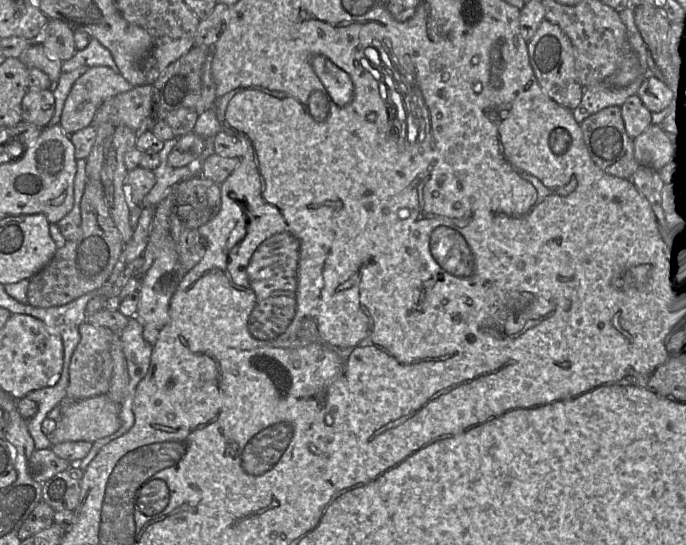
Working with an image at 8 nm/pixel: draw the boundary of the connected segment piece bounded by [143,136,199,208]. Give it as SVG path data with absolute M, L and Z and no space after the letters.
M177 137L164 141L163 148L159 152L160 164L153 169L156 182L143 202L144 206L155 208L166 195L173 190L178 183L191 177L199 169L199 166L183 166L173 168L168 164L168 155L177 143Z

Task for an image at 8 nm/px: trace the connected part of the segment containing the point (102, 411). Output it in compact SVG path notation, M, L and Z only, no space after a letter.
M99 395L79 401L72 401L62 408L62 415L58 420L58 425L49 439L53 444L70 441L94 441L109 436L121 427L119 412L121 403L116 403L108 395Z

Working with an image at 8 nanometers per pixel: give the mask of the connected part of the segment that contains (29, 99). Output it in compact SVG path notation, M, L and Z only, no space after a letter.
M51 90L28 91L22 99L22 121L45 128L55 112Z

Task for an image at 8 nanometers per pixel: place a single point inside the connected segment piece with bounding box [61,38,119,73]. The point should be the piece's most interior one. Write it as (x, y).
(95, 54)

